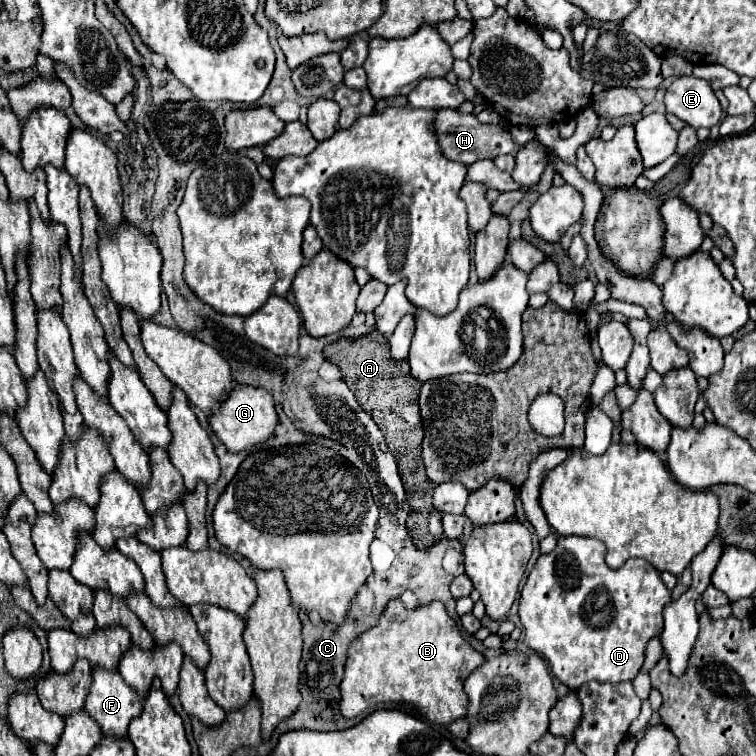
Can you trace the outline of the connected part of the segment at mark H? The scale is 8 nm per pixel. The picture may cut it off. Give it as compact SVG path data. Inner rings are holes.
M438 110L434 118L434 130L438 136L438 144L442 148L442 154L448 160L460 162L460 164L472 164L482 158L496 158L500 154L516 154L520 146L512 142L512 136L508 130L502 130L494 124L480 124L476 116L472 114L458 114L456 110Z

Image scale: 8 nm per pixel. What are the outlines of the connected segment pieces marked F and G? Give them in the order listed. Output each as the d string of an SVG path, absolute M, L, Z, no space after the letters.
M96 668L96 670L92 670L92 688L90 688L90 698L86 698L84 710L98 722L104 736L112 736L112 738L120 740L126 736L130 722L140 716L142 698L130 686L126 686L126 682L122 680L122 676L116 670L110 672L110 670Z
M236 386L234 392L228 396L228 400L220 406L218 412L210 414L210 428L218 436L230 452L242 452L250 446L262 444L268 438L274 436L278 426L278 416L274 410L274 400L264 388L254 388L254 386Z

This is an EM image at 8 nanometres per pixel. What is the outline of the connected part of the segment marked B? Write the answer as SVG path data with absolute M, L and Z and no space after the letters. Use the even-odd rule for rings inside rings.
M398 598L390 600L380 622L350 644L346 674L340 684L340 712L346 718L356 718L362 710L400 700L414 704L430 722L448 726L466 716L468 696L464 682L484 660L462 638L442 602L406 610Z

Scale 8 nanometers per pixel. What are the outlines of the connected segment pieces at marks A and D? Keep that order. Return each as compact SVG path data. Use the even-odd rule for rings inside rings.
M378 330L360 338L340 338L324 348L324 356L340 368L342 378L356 394L358 402L366 408L366 412L370 412L370 416L374 416L374 422L386 436L390 452L398 456L398 470L402 472L408 500L414 500L414 504L432 504L430 496L434 492L434 484L428 480L420 458L420 442L424 438L418 408L420 382L410 376L408 360L394 360L390 356L388 340Z
M564 536L564 538L558 538L558 544L552 552L548 554L542 554L538 558L538 562L534 564L530 576L528 576L528 582L526 586L522 588L522 598L520 598L520 608L518 608L518 614L520 614L520 622L524 626L524 642L530 650L534 650L536 654L540 654L548 664L550 664L550 670L552 674L562 682L566 684L568 688L576 690L580 688L582 684L590 682L590 680L596 680L596 682L612 682L612 684L620 684L620 682L630 682L642 668L642 662L644 662L644 650L646 650L646 642L660 634L662 632L662 610L664 606L670 602L670 590L664 586L662 578L660 578L660 572L648 564L646 560L640 560L640 558L630 558L622 568L618 570L612 570L608 568L606 564L606 546L600 542L600 540L594 540L594 538L582 538L582 536Z

